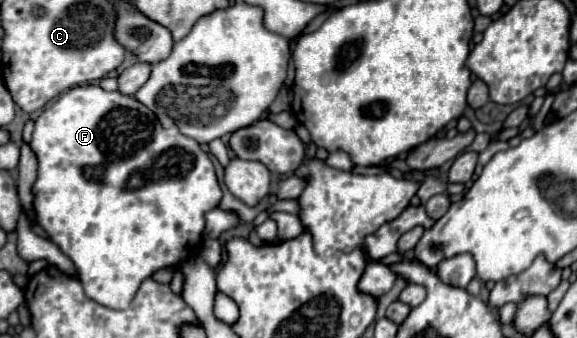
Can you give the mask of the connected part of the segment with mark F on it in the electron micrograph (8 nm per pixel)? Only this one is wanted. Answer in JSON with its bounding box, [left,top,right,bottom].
[30,85,222,309]

